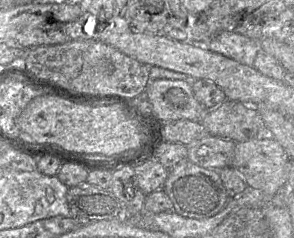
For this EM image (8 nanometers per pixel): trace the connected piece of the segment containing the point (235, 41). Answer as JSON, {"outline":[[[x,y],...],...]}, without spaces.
{"outline":[[[234,30],[223,31],[214,36],[205,46],[236,62],[253,67],[256,55],[261,50],[260,41],[252,40]]]}

